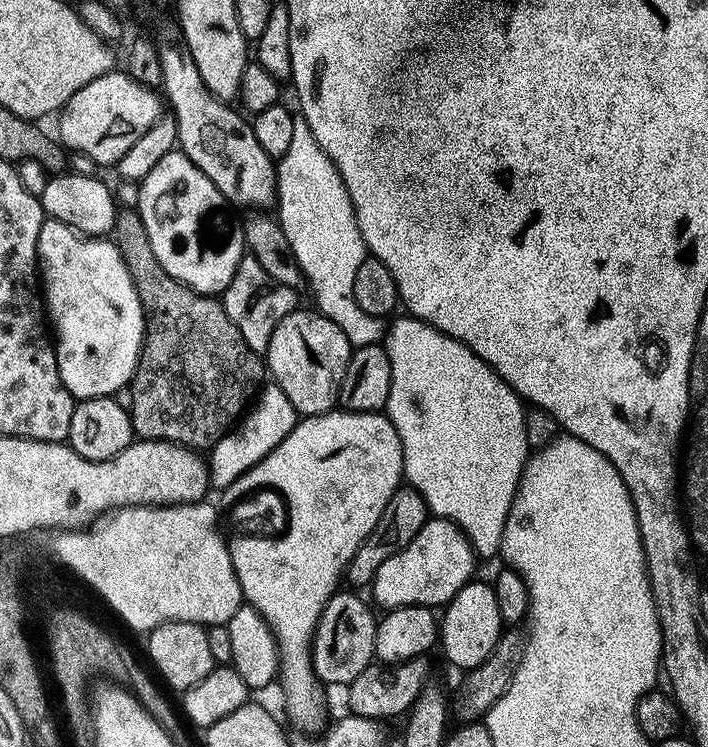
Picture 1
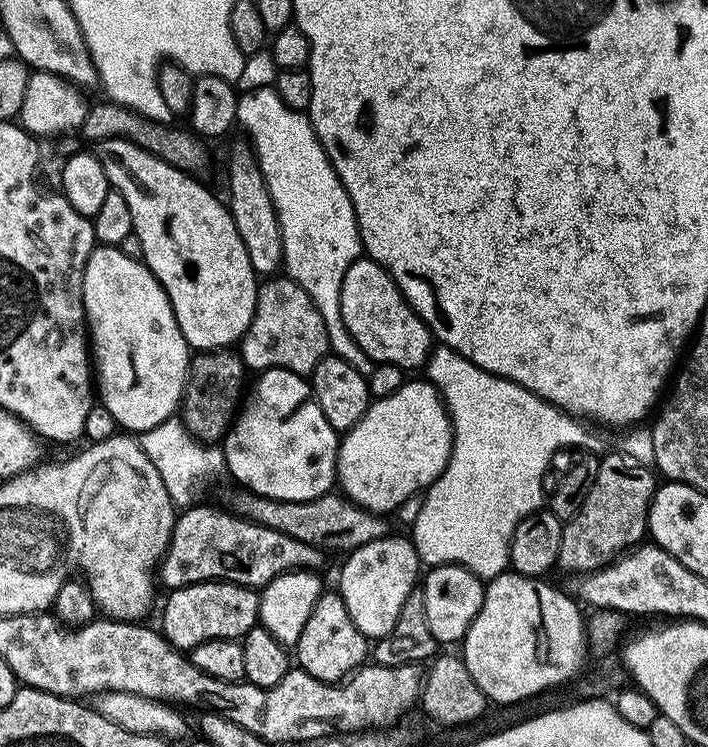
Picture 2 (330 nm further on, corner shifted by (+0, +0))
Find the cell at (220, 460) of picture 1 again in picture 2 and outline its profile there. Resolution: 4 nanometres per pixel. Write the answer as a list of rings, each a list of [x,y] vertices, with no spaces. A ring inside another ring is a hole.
[[[268,368],[255,379],[252,393],[250,388],[236,419],[232,421],[232,427],[222,441],[227,475],[232,475],[237,480],[235,483],[248,491],[275,500],[302,502],[329,495],[337,483],[338,433],[332,429],[330,422],[326,422],[326,414],[322,414],[320,404],[312,394],[311,383],[297,372],[281,368]]]

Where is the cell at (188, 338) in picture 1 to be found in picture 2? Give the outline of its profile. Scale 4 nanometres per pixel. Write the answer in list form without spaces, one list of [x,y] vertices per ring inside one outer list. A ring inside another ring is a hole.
[[[235,351],[202,352],[191,357],[188,383],[184,386],[184,399],[180,402],[178,416],[194,439],[212,446],[227,436],[242,404],[242,393],[245,391],[244,375],[244,362]]]

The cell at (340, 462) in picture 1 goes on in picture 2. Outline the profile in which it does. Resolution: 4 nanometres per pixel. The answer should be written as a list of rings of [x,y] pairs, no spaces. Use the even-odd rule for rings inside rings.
[[[408,378],[394,394],[373,399],[360,421],[343,433],[336,450],[338,488],[349,500],[366,510],[389,514],[399,504],[406,503],[416,491],[419,493],[429,488],[446,470],[451,453],[452,420],[439,390],[426,378]]]

